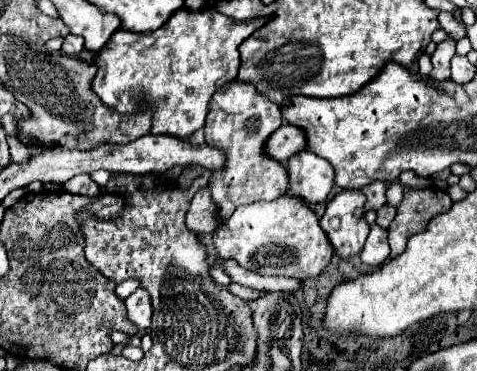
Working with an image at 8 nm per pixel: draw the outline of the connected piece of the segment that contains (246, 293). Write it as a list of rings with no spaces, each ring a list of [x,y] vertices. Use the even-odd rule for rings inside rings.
[[[232,282],[232,284],[228,286],[228,290],[230,290],[234,296],[240,296],[240,298],[246,300],[246,302],[250,302],[250,300],[258,300],[258,298],[262,298],[262,296],[266,294],[266,292],[248,288],[248,286],[240,286],[240,284],[236,284],[236,282]]]

